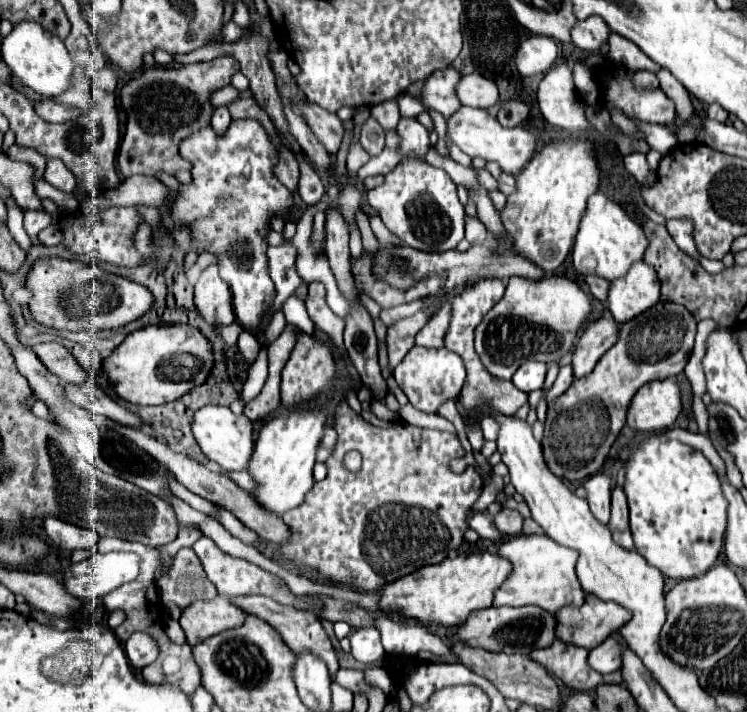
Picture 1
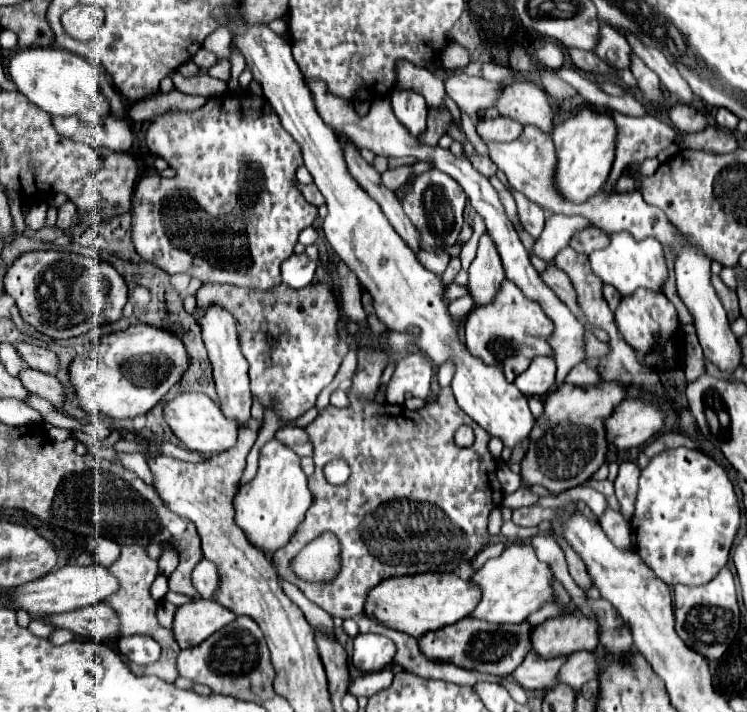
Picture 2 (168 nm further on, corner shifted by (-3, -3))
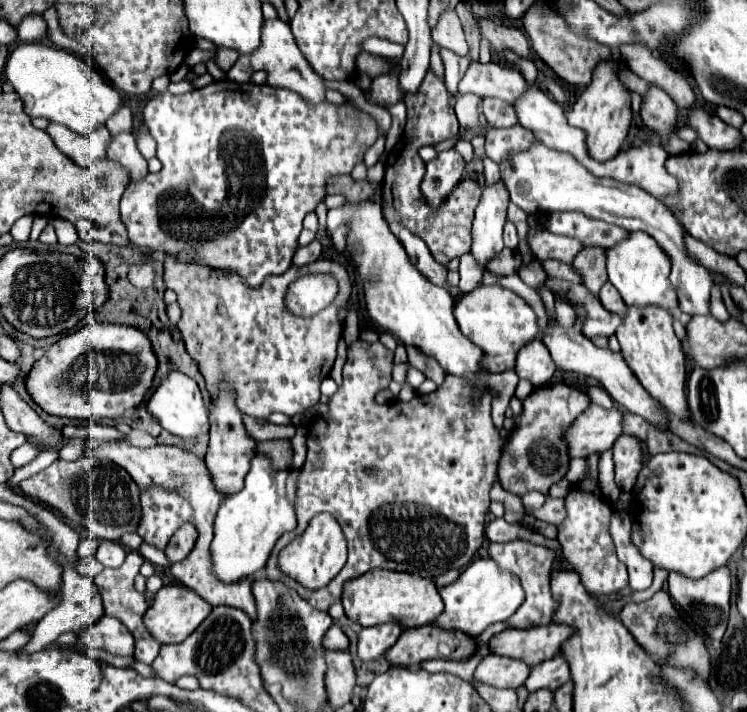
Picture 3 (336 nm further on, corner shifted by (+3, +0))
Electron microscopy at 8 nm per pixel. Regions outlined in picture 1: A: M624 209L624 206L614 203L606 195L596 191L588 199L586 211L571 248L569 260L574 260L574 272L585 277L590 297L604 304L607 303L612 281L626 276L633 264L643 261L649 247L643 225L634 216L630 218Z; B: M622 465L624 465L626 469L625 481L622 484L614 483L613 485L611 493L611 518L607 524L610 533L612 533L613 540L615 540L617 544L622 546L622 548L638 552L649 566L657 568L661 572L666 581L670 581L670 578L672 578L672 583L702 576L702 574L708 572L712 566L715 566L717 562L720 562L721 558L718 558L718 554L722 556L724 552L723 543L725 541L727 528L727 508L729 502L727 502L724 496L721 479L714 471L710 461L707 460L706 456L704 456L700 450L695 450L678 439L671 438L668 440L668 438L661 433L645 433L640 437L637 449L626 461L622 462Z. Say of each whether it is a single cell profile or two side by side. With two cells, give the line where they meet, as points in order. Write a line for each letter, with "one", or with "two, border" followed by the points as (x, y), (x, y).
A: two, border (584, 276), (586, 274), (598, 275), (611, 282)
B: two, border (622, 484), (628, 507), (628, 525), (635, 549)

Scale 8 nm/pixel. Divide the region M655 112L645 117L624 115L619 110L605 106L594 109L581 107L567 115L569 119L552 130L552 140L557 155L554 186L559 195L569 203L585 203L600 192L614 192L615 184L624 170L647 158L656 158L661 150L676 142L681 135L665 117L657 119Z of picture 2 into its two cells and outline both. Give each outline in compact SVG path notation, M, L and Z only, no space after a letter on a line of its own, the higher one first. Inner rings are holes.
M581 107L577 112L567 115L569 119L559 125L557 123L552 130L552 140L557 155L557 163L554 171L554 186L559 195L569 203L585 203L590 197L602 192L603 186L609 178L611 166L615 155L616 128L613 119L609 114L598 112L597 108L589 109Z
M605 106L596 107L598 112L609 114L611 119L614 121L616 128L616 138L614 143L615 155L613 160L613 166L611 166L611 172L609 178L603 186L602 192L612 193L614 192L615 184L623 174L624 170L634 163L639 164L647 158L656 158L661 150L671 145L671 143L676 142L676 138L681 135L679 131L676 131L674 127L671 126L665 117L661 116L662 119L657 119L653 113L649 112L645 117L632 117L624 115L619 110L611 110L611 108Z

